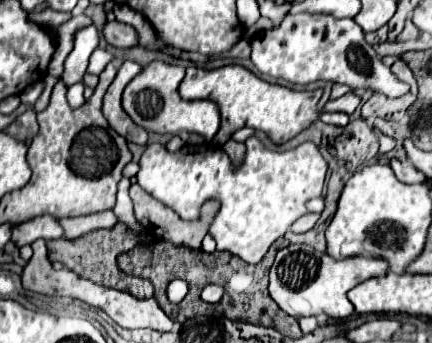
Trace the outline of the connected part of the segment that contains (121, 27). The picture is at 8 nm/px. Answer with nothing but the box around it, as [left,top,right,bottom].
[103,22,137,48]

